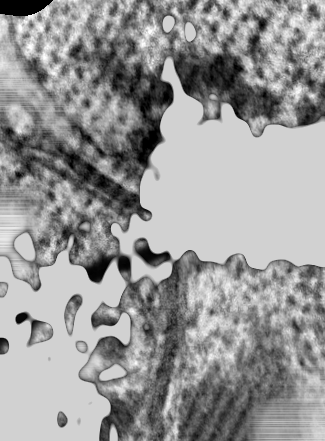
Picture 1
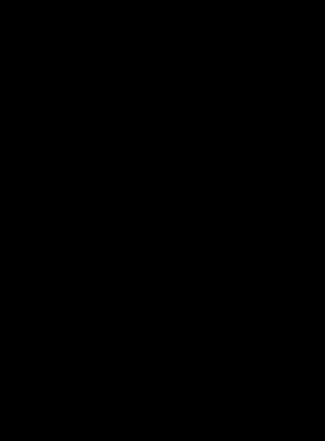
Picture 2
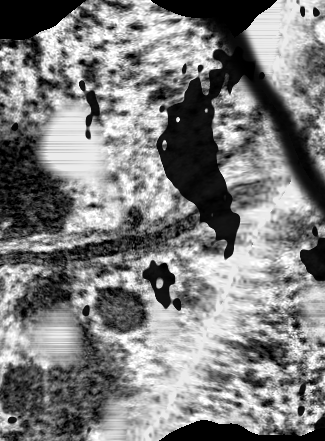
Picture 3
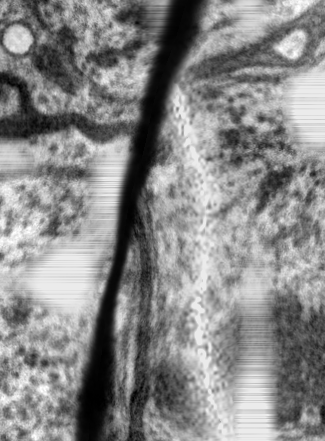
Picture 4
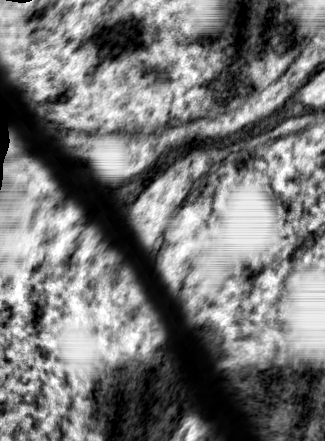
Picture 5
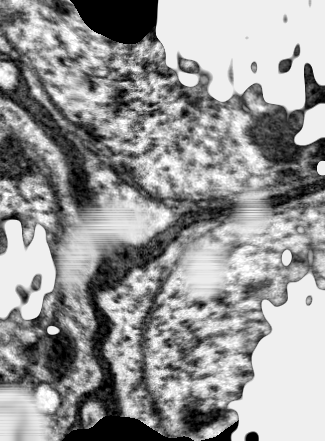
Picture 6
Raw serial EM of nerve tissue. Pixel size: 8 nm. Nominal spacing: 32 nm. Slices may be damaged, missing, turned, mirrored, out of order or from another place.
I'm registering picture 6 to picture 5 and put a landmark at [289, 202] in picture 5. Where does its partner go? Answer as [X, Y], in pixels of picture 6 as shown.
[117, 90]

